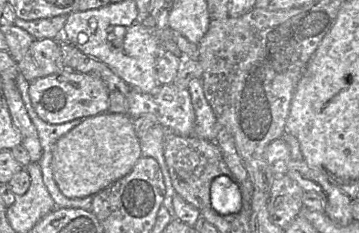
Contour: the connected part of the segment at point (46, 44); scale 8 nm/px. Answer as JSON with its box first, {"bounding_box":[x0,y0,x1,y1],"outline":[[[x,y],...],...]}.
{"bounding_box":[18,38,66,82],"outline":[[[51,38],[35,39],[18,63],[18,68],[29,82],[60,73],[66,68],[60,51],[60,43]]]}

